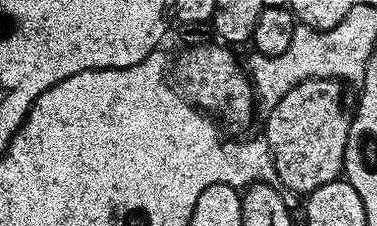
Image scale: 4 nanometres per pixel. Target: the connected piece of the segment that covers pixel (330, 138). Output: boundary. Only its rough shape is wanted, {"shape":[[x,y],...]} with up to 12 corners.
{"shape":[[309,79],[269,108],[279,184],[305,197],[343,174],[347,88]]}

